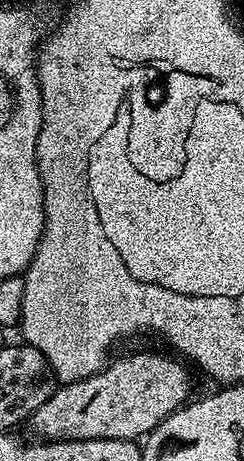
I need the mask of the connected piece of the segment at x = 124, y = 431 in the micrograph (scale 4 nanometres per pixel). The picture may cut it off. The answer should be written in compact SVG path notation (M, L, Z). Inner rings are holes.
M139 352L135 356L121 356L106 363L101 371L70 384L62 383L51 398L35 410L31 425L45 442L55 440L132 440L140 441L155 431L163 422L190 399L189 384L185 376L165 356L157 352Z

